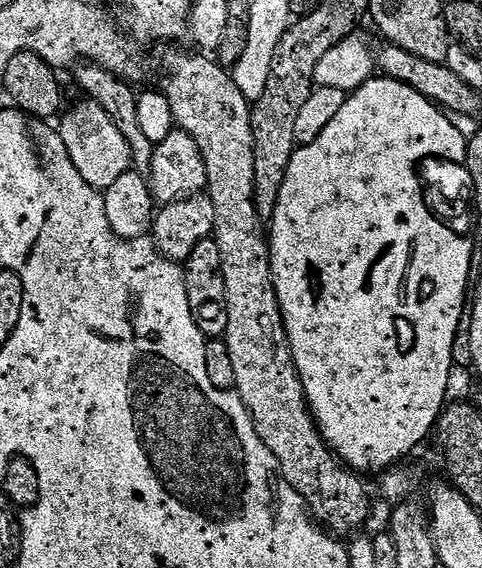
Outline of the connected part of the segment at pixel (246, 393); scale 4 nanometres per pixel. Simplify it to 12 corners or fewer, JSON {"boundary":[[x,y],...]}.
{"boundary":[[204,53],[165,57],[172,122],[214,201],[234,390],[337,536],[368,491],[296,372],[254,189],[252,103]]}

